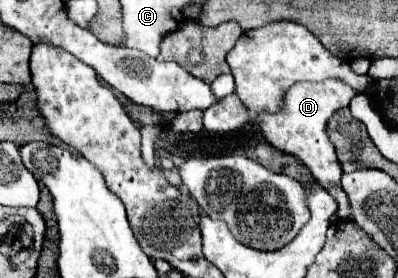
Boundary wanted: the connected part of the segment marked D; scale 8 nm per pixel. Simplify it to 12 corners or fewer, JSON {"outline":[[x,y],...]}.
{"outline":[[340,79],[296,83],[278,113],[252,125],[294,155],[338,201],[350,203],[326,125],[356,91]]}

